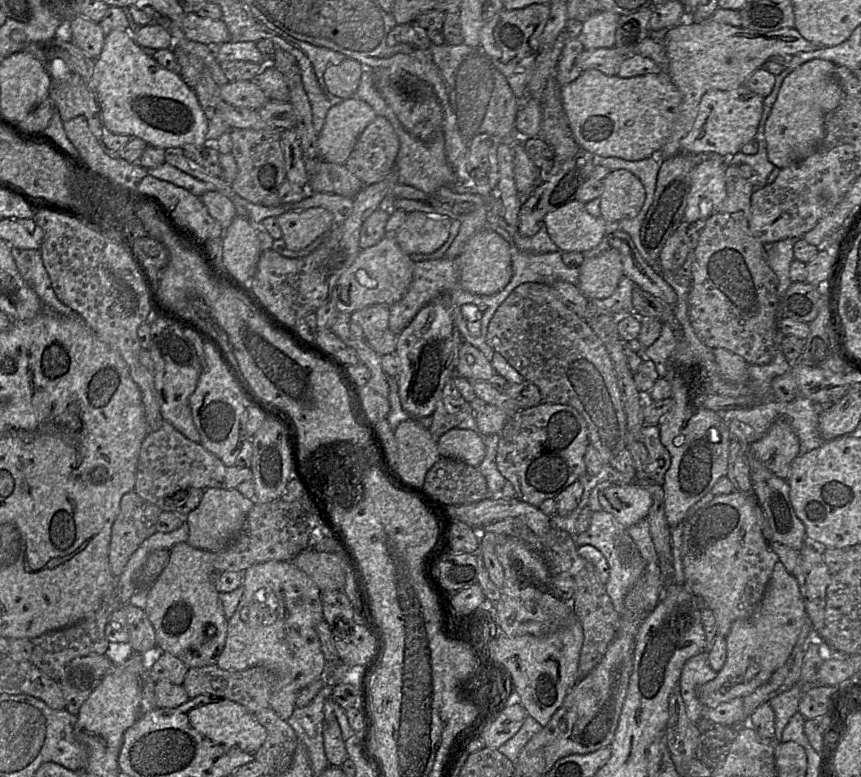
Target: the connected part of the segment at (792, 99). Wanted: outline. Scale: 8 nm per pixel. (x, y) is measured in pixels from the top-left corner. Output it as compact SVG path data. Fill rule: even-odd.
M816 58L797 67L783 80L765 123L767 157L775 167L782 169L800 162L819 148L825 136L825 116L843 98L836 68L833 62Z

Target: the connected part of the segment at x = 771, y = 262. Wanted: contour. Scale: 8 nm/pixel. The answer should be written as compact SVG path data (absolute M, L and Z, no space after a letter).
M786 238L766 246L766 262L778 279L777 294L781 299L792 281L789 270L794 260L793 247L798 238Z

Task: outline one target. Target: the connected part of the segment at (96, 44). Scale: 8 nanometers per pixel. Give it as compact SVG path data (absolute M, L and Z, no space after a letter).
M76 16L69 20L71 41L87 56L95 59L101 52L106 34L99 22Z

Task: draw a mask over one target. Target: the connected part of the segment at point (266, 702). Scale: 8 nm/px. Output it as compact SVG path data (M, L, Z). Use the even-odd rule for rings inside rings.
M217 665L189 668L182 683L189 699L198 695L208 695L232 700L251 713L270 707L270 696L273 686L272 673L260 666L240 671L227 671Z

